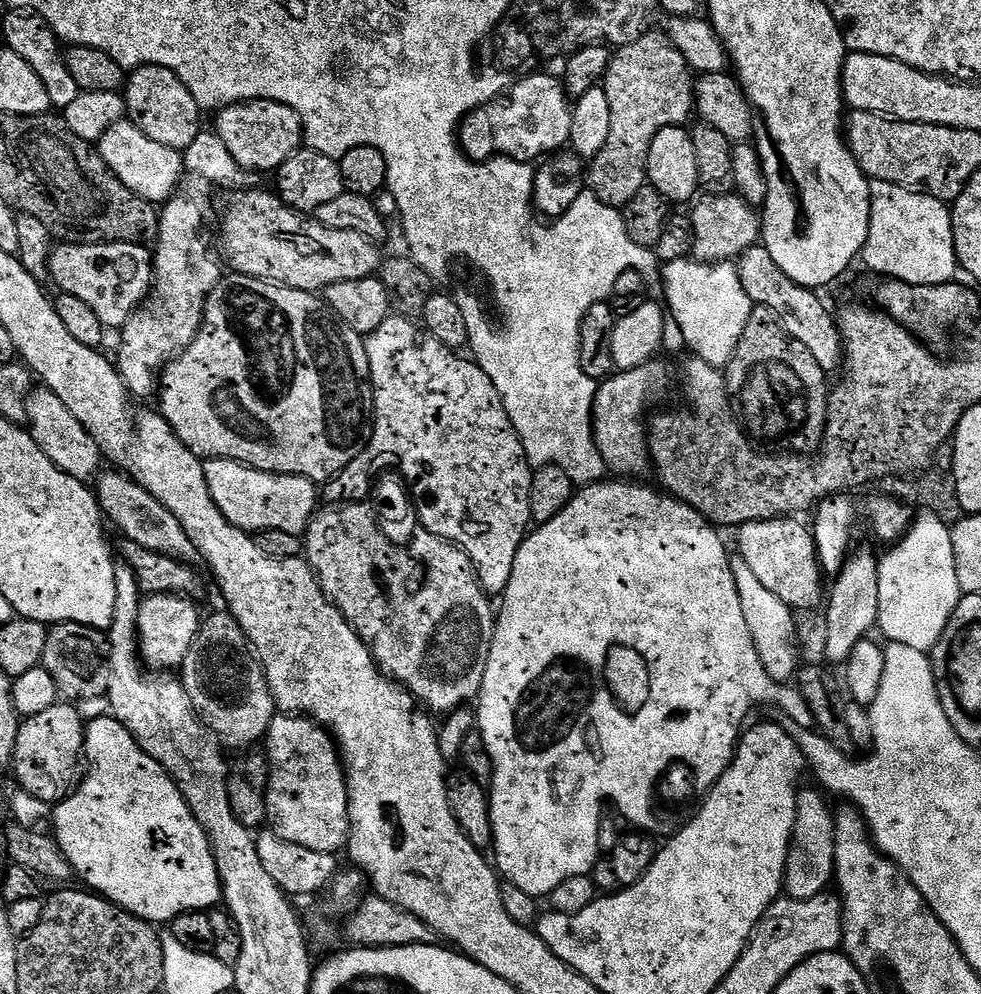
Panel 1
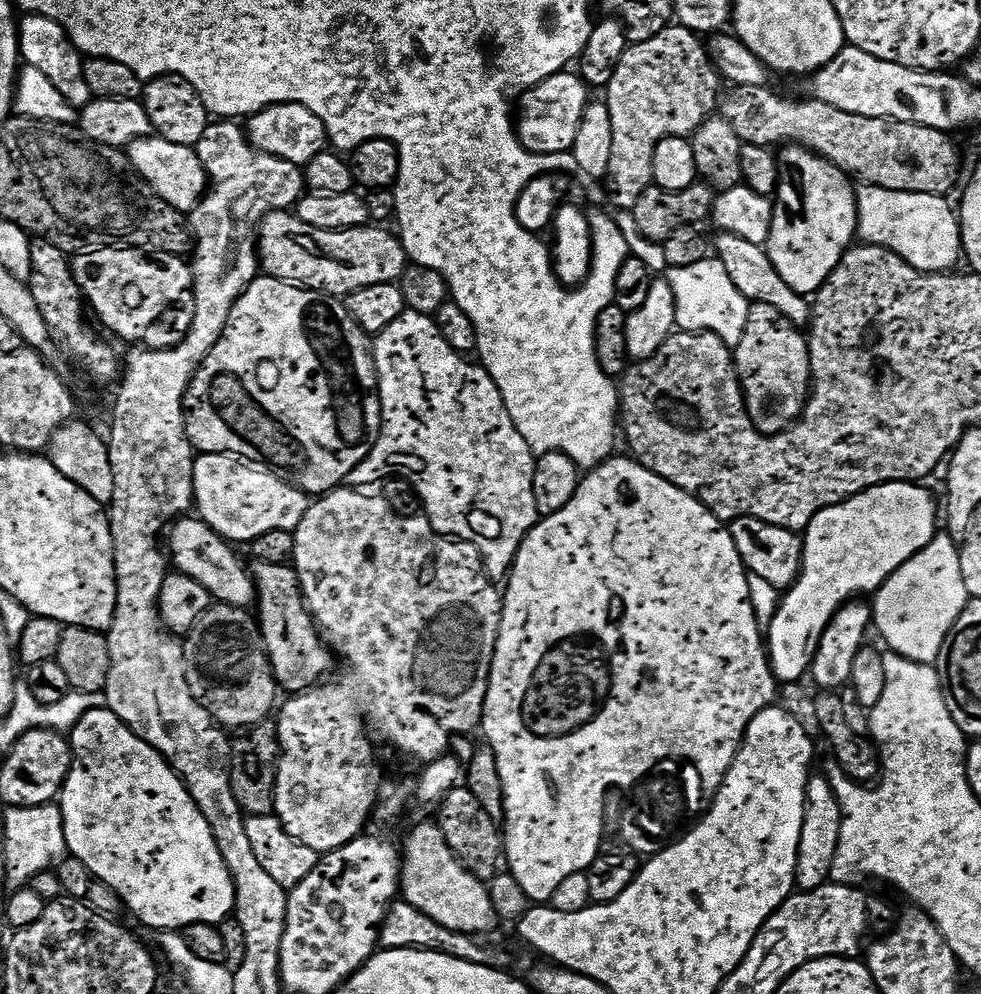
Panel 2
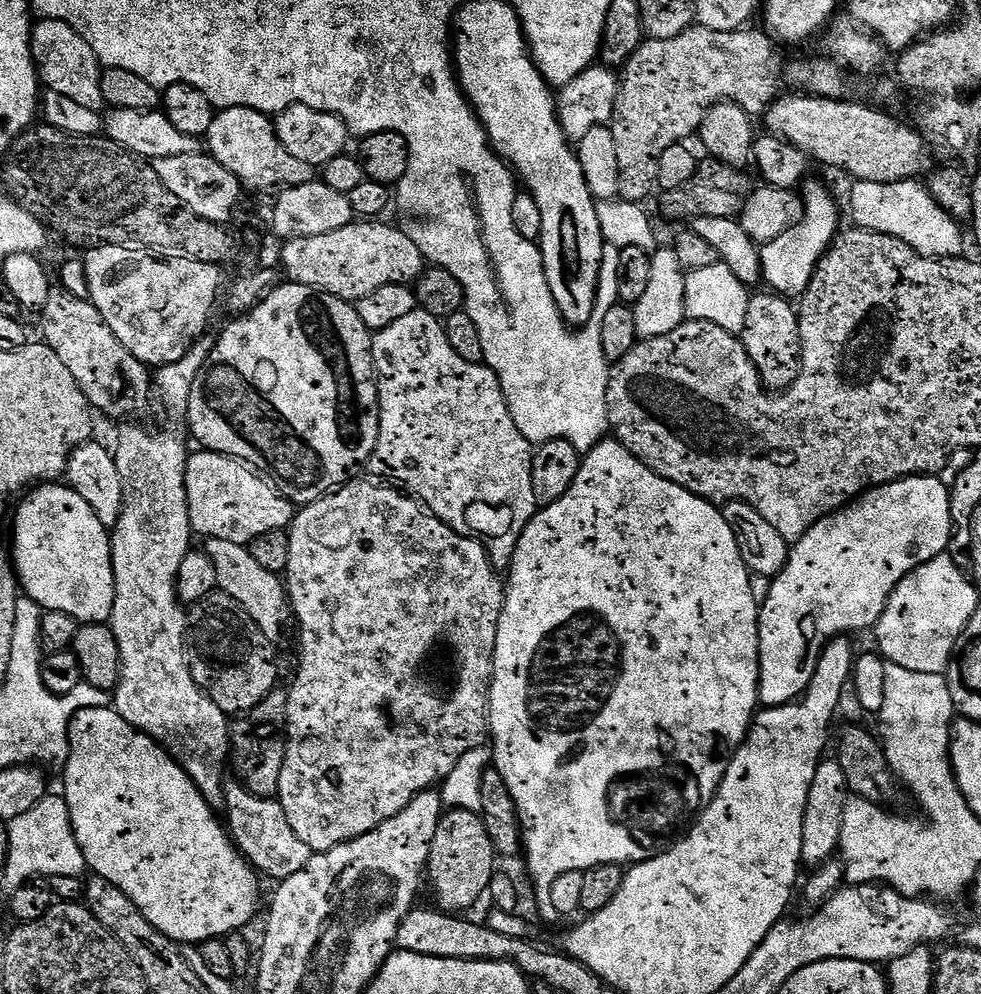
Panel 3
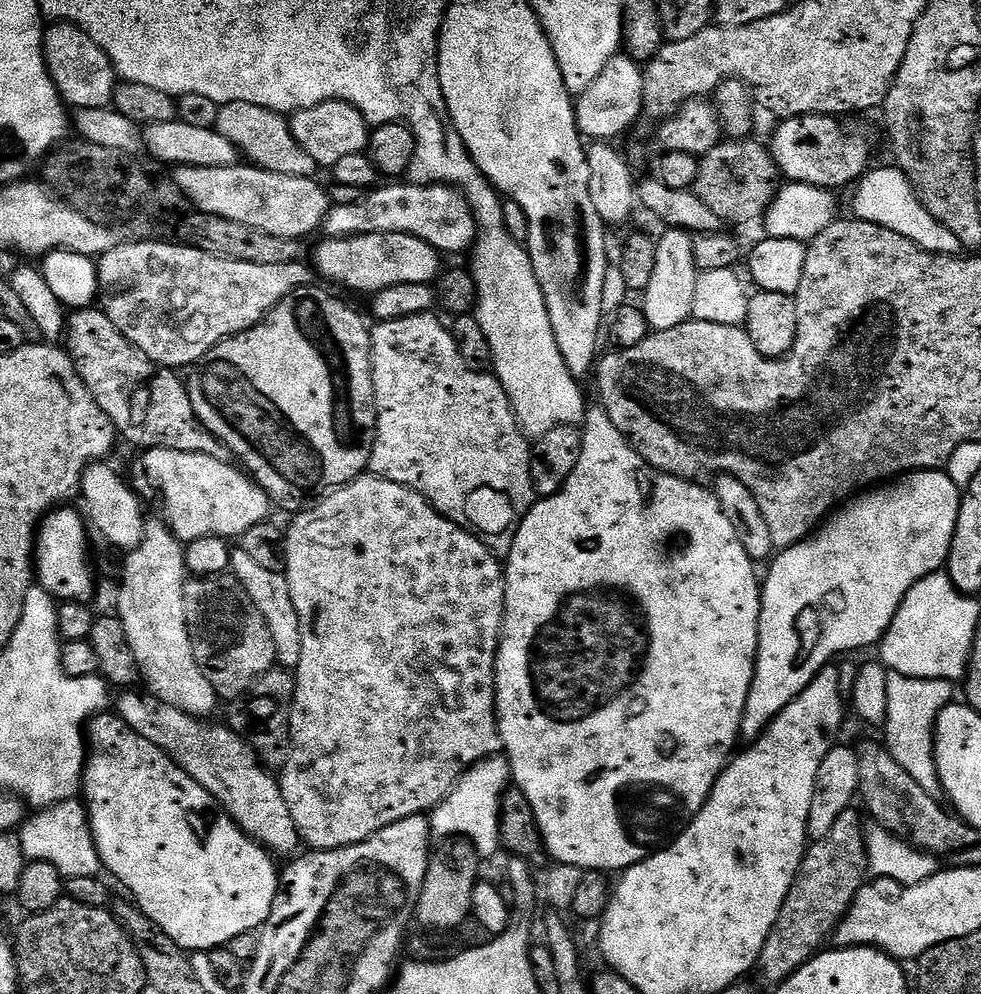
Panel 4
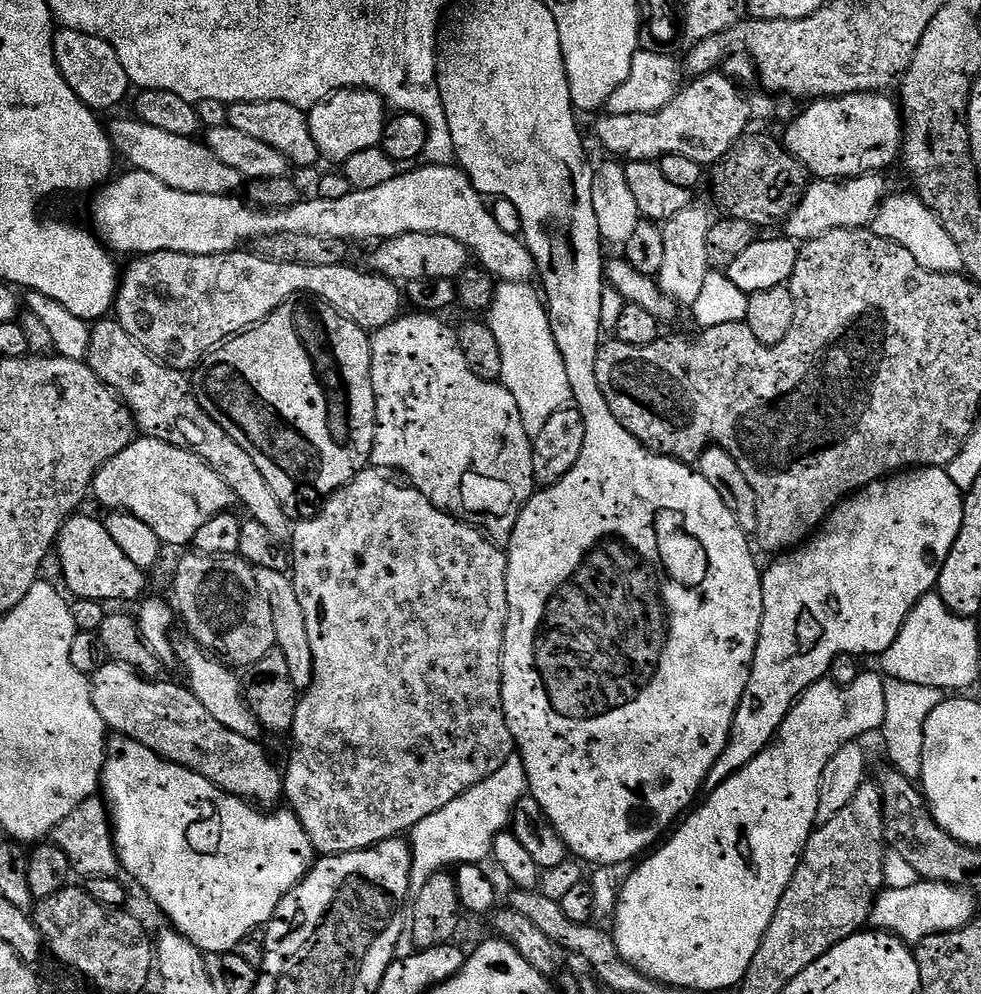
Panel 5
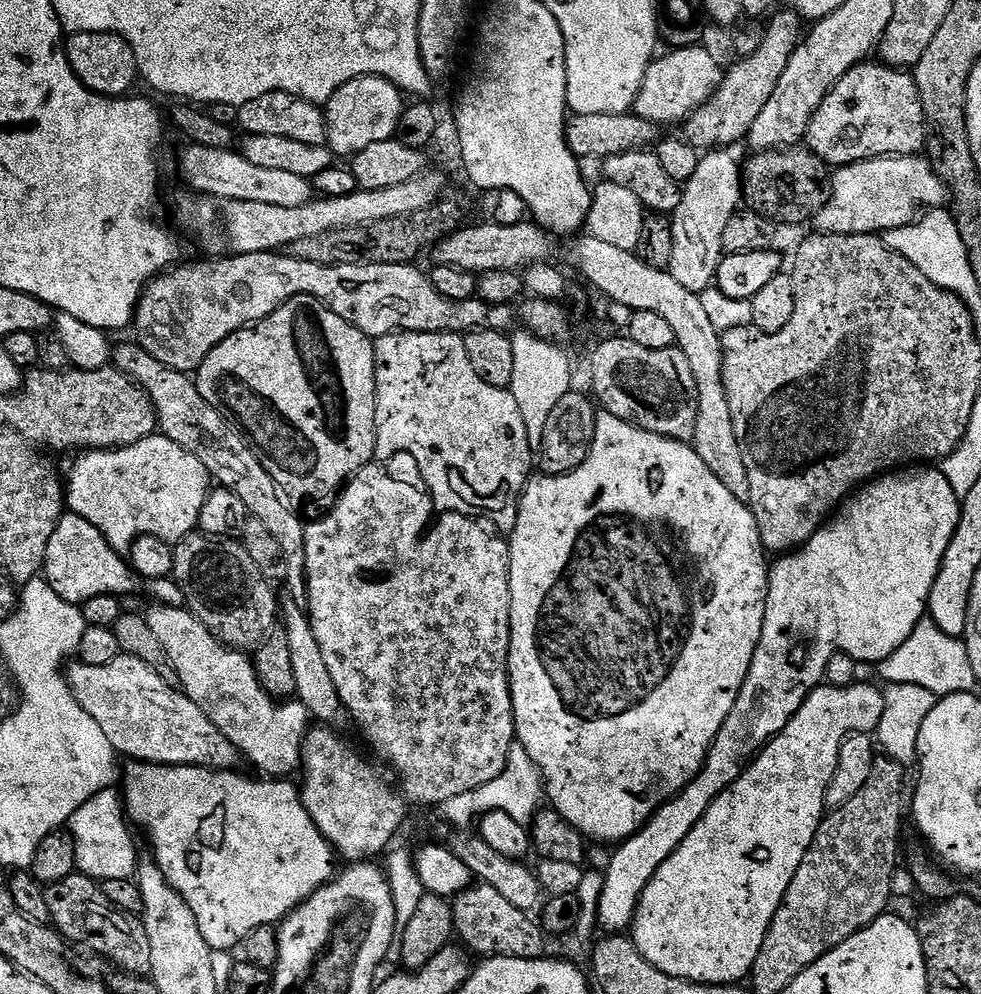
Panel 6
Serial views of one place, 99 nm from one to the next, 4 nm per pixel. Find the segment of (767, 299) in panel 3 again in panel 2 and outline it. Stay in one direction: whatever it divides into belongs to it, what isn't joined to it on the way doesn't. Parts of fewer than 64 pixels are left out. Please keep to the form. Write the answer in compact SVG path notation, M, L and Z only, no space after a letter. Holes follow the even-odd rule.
M749 303L746 330L742 342L734 345L736 377L744 391L744 401L750 418L757 422L768 420L767 431L783 432L801 419L804 406L812 391L812 367L805 333L774 306Z

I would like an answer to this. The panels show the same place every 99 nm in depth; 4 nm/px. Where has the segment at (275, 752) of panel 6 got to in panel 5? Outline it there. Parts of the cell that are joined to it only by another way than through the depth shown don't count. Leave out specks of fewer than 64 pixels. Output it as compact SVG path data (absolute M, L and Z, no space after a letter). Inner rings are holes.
M184 638L181 644L179 641L175 645L175 649L179 665L183 665L188 674L187 687L191 688L192 694L198 698L198 702L202 702L202 706L206 706L209 714L217 722L222 722L222 726L226 726L226 730L234 730L234 734L242 734L242 738L259 741L260 736L262 736L262 729L260 723L256 721L255 714L244 700L241 677L236 677L239 675L223 660L209 656L202 646L198 646L196 640Z

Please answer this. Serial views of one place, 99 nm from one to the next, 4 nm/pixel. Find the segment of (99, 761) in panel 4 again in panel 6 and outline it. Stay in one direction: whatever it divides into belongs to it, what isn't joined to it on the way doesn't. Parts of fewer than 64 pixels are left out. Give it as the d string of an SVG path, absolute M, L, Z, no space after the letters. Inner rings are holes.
M145 764L136 766L132 777L128 780L128 800L126 796L126 812L133 820L136 819L142 827L148 831L148 840L152 843L151 859L162 870L164 877L170 882L170 886L184 899L186 906L194 914L198 922L198 930L202 930L202 938L212 949L227 952L239 949L244 943L246 934L258 926L267 924L276 926L280 921L296 909L310 894L314 894L322 885L327 884L337 871L337 853L334 851L328 839L318 830L306 810L304 800L300 796L300 789L294 783L284 778L256 778L251 780L248 776L239 776L236 770L213 770L210 768L197 768L195 764Z

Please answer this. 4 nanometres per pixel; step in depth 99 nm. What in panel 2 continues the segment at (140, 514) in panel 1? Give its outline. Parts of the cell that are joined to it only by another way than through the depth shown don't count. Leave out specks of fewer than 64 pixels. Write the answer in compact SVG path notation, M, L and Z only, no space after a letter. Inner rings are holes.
M189 514L183 518L177 519L171 525L170 531L166 536L166 552L170 557L170 564L175 571L186 574L194 578L211 594L213 601L222 604L232 604L235 608L251 609L257 603L256 599L256 581L250 568L240 561L240 556L229 541L223 540L215 530L212 529L204 520Z

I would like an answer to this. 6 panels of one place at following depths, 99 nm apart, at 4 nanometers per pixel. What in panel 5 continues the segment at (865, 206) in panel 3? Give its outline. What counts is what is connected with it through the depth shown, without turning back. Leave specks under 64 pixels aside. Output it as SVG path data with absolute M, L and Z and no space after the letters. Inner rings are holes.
M915 194L889 195L880 205L880 211L872 219L870 227L874 234L898 242L898 246L906 246L906 250L910 250L910 254L914 254L918 266L922 266L926 270L959 273L962 269L962 254L958 250L958 242L954 242L954 238L950 238L950 234L946 234L946 226L942 226L942 222L938 222L936 215Z

